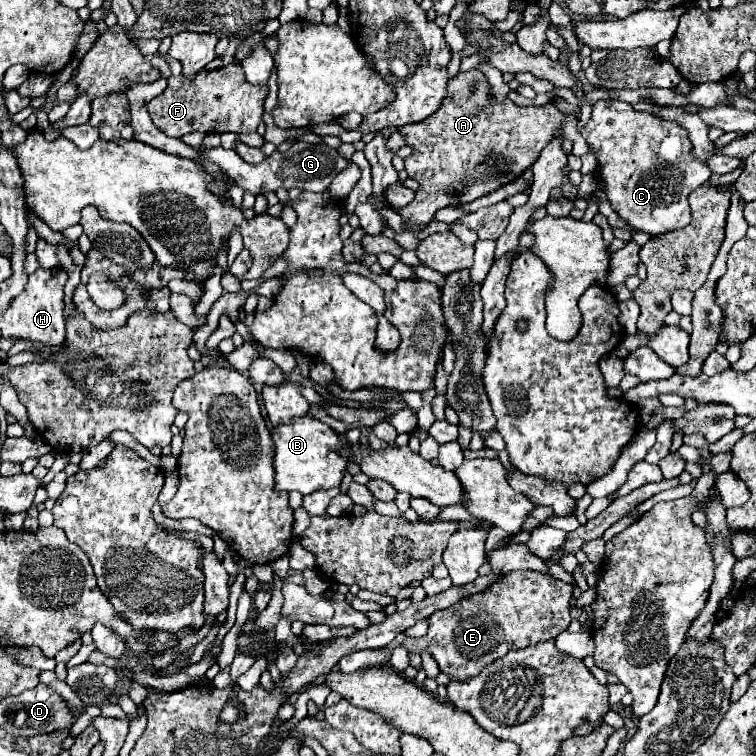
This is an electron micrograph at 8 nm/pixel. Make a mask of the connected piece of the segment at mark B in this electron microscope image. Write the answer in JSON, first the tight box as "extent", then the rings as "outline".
{"extent":[271,416,349,494],"outline":[[[303,416],[293,420],[293,424],[273,428],[271,436],[275,440],[275,490],[297,490],[301,494],[311,494],[315,490],[339,488],[349,460],[343,452],[339,452],[343,438],[331,426],[313,416]]]}

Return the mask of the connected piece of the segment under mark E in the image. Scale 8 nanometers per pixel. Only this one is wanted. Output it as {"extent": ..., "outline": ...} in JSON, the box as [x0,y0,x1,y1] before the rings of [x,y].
{"extent":[385,570,573,680],"outline":[[[513,570],[503,574],[485,592],[459,600],[459,604],[429,616],[429,632],[423,638],[409,638],[403,632],[387,644],[385,650],[393,652],[397,646],[403,646],[419,656],[429,652],[449,678],[469,680],[471,676],[479,676],[487,664],[493,664],[507,652],[553,640],[559,632],[567,630],[571,622],[569,600],[573,598],[573,588],[573,584],[561,582],[551,574]]]}

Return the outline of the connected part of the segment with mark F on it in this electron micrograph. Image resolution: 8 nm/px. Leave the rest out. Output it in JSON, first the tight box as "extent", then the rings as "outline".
{"extent":[147,64,267,138],"outline":[[[229,64],[219,70],[201,70],[195,78],[187,80],[180,75],[168,79],[167,90],[147,104],[153,124],[171,138],[182,138],[190,132],[235,132],[253,134],[263,116],[263,100],[267,86],[247,84],[241,64]]]}

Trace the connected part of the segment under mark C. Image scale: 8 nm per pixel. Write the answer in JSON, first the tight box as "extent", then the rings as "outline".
{"extent":[583,98,711,234],"outline":[[[609,98],[595,102],[593,116],[583,130],[583,136],[589,148],[597,150],[599,154],[601,178],[603,178],[603,188],[607,190],[607,200],[623,220],[627,220],[637,230],[649,234],[673,232],[691,222],[687,196],[697,186],[709,180],[711,170],[703,162],[697,162],[695,156],[691,156],[691,140],[681,124],[673,124],[673,120],[663,120],[651,112],[639,112],[627,102]]]}

